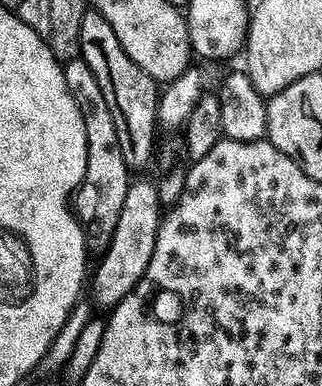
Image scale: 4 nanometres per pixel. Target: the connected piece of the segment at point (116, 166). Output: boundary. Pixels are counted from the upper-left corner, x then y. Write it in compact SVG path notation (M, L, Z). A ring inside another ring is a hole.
M78 57L64 64L65 80L71 97L79 105L79 113L83 117L83 129L87 129L87 165L81 182L75 192L75 214L85 229L85 245L90 252L103 253L109 247L111 237L115 233L115 225L119 225L119 209L123 209L123 201L127 198L127 189L131 182L131 169L123 157L123 145L119 145L119 129L115 127L115 117L111 117L111 109L107 105L107 97L103 97L103 89L95 79L95 73Z

